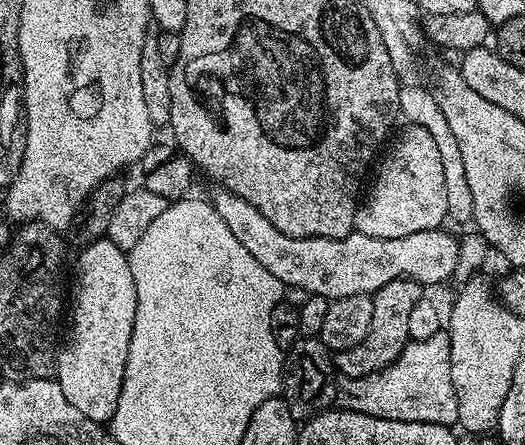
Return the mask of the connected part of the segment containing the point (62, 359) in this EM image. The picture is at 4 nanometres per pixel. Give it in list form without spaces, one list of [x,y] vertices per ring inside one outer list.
[[[108,236],[98,242],[90,242],[77,258],[77,291],[72,291],[73,327],[69,330],[69,339],[64,339],[57,352],[57,372],[55,381],[63,388],[63,396],[67,396],[74,408],[79,408],[87,420],[108,423],[117,411],[119,392],[123,388],[125,369],[127,368],[127,352],[131,332],[135,328],[135,279],[131,277],[131,264],[126,251],[121,250]]]

